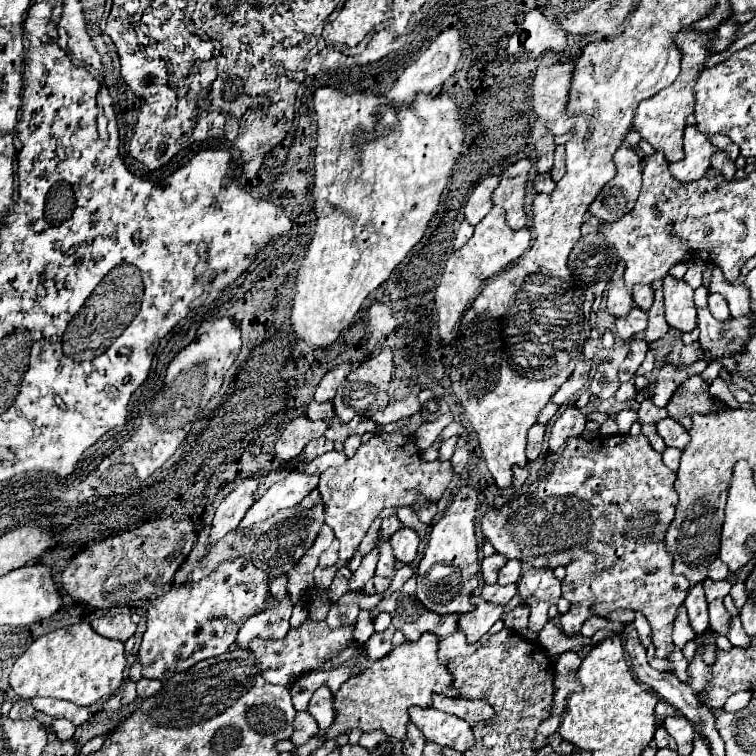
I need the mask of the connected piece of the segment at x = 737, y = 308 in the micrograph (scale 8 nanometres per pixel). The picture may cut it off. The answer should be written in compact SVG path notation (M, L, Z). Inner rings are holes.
M719 278L719 286L717 286L717 292L725 296L725 300L729 302L731 306L731 316L733 318L741 318L741 316L747 316L749 314L749 288L745 284L741 286L731 286L725 278Z

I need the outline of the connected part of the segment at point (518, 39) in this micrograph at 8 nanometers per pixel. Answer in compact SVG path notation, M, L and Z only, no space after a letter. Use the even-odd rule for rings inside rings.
M531 10L509 40L509 54L527 54L527 58L533 60L537 58L535 54L541 56L551 48L565 52L567 32L555 20L547 20L541 10Z

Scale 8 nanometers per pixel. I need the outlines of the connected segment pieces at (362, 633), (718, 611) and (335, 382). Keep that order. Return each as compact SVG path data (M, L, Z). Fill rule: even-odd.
M361 610L357 617L355 630L353 631L354 638L358 642L364 643L371 637L374 631L370 613L366 610Z
M713 600L709 604L709 618L711 618L711 628L717 630L721 636L729 634L729 626L731 626L731 614L727 612L723 600Z
M345 362L341 366L337 366L335 370L327 372L323 376L323 380L319 382L317 390L315 390L315 400L317 402L329 402L329 400L333 400L337 388L347 380L347 374L349 372L351 372L351 364L349 362Z

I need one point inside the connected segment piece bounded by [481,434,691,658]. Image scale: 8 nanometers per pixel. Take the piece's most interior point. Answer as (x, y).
(602, 513)

